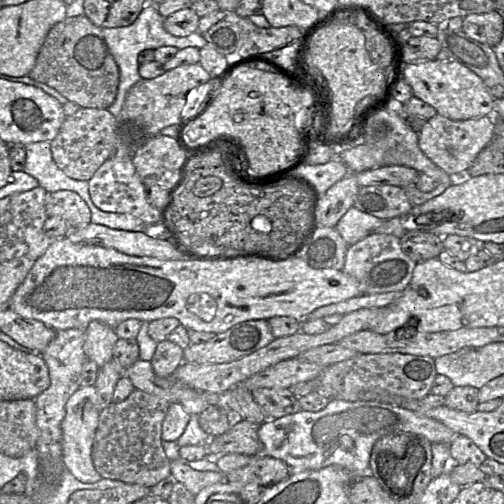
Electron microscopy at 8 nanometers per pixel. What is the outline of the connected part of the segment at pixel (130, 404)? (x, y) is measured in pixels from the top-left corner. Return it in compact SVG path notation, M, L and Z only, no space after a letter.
M134 389L121 402L111 402L99 415L92 445L92 462L102 478L147 488L170 476L171 461L162 447L162 422L170 403Z

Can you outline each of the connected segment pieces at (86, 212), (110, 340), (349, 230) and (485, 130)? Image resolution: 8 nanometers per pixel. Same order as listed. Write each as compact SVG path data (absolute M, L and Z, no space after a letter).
M74 191L47 192L45 209L48 216L60 216L71 227L91 223L91 213L86 202Z
M92 321L85 329L84 352L88 360L100 368L113 359L114 345L118 336L114 328L100 322Z
M352 206L341 217L335 228L350 246L374 232L382 225L383 221L385 220L361 212Z
M436 114L426 121L418 134L422 152L448 175L466 174L476 156L495 138L495 120L492 115L477 119L451 120Z

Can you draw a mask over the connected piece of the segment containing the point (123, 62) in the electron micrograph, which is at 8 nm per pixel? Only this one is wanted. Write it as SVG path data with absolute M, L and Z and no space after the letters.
M148 3L131 25L102 29L103 36L118 65L120 73L119 86L115 101L108 108L108 111L117 119L119 118L119 114L124 105L127 92L132 86L142 79L138 71L140 65L138 62L138 55L140 52L146 49L155 50L162 46L174 46L178 48L178 50L181 50L187 47L196 47L201 49L202 47L208 45L202 34L197 31L186 37L176 37L171 35L165 30L163 22L164 17L159 14L157 6L155 4Z

